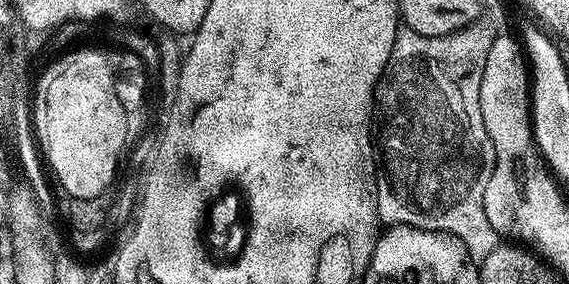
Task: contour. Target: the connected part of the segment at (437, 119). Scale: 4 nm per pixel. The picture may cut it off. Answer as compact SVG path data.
M399 31L396 32L393 50L389 54L389 62L385 66L382 76L379 77L379 85L375 88L375 102L373 105L373 152L377 157L377 163L375 164L375 214L378 223L383 226L408 224L414 228L424 228L425 230L433 230L434 232L448 232L457 238L461 238L461 242L465 242L471 259L476 262L482 262L501 240L493 230L493 226L489 226L489 218L485 218L485 186L489 186L489 178L495 169L495 151L493 150L493 142L489 142L489 134L485 134L485 122L481 122L481 106L479 105L479 99L481 98L481 74L483 73L485 58L489 54L489 46L492 39L493 36L459 36L456 32L450 32L444 36L426 36L425 34L417 34L416 32L411 36L402 36Z

